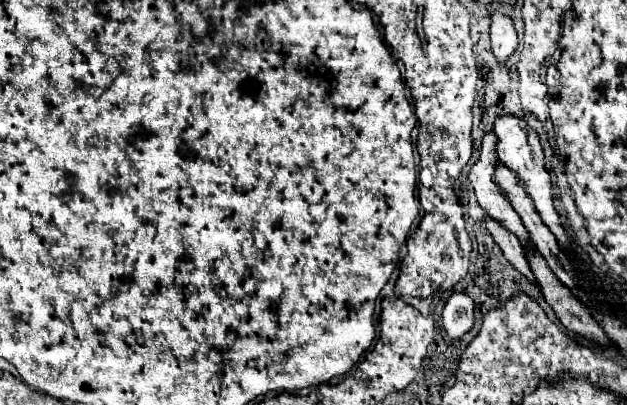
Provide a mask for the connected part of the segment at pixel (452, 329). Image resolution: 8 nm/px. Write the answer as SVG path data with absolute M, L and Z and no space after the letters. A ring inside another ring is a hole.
M452 293L442 311L444 331L452 339L460 339L474 323L474 301L466 293Z

